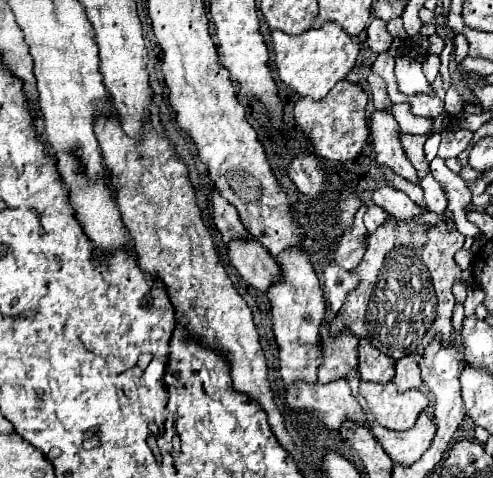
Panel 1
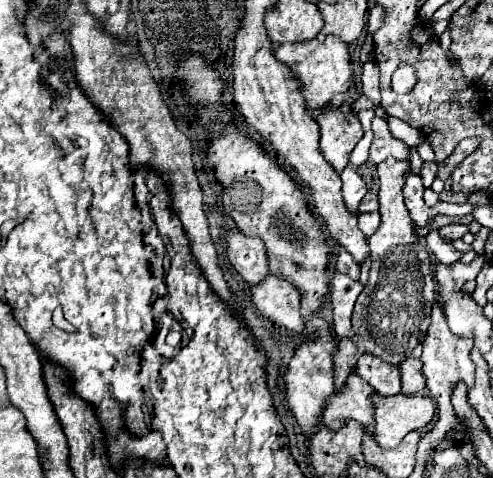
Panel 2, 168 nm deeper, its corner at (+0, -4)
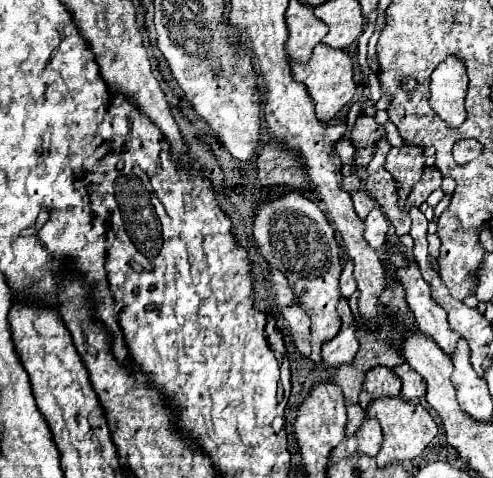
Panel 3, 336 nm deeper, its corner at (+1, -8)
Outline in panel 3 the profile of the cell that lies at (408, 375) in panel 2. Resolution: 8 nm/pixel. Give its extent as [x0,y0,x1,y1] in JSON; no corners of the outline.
[393,362,425,400]

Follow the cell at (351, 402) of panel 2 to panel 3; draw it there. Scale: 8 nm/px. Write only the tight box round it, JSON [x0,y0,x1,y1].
[333,412,383,460]

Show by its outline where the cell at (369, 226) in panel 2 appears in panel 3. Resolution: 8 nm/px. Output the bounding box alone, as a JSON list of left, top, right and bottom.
[363,208,387,248]

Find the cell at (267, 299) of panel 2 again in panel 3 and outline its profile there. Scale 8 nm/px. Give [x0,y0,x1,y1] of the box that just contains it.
[281,304,311,356]

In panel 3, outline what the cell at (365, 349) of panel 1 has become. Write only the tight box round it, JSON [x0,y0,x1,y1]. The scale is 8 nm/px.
[359,366,401,408]

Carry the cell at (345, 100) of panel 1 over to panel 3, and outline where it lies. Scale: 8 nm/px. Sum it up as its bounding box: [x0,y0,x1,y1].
[333,136,355,176]

